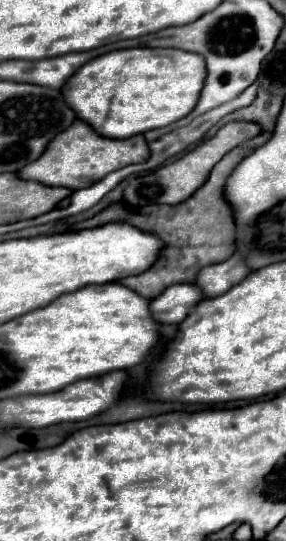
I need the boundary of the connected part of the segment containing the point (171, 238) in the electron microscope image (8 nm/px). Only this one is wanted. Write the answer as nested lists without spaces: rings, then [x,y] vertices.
[[[262,132],[256,138],[236,146],[234,150],[230,150],[210,172],[208,180],[204,186],[200,186],[186,202],[180,202],[176,206],[166,206],[166,204],[154,204],[154,206],[146,206],[136,210],[130,210],[126,204],[116,204],[110,206],[106,210],[102,210],[100,214],[96,214],[94,218],[76,224],[74,228],[94,228],[100,224],[106,224],[110,220],[118,220],[124,218],[128,222],[132,222],[132,226],[140,228],[140,230],[150,230],[152,234],[160,234],[160,238],[166,240],[166,248],[160,254],[160,260],[144,274],[138,276],[128,276],[124,280],[118,280],[120,284],[126,284],[128,288],[136,290],[138,294],[142,294],[144,298],[156,298],[160,296],[168,286],[172,284],[180,284],[180,282],[188,282],[194,284],[198,272],[208,266],[208,264],[216,264],[216,262],[224,262],[228,260],[234,250],[236,250],[236,220],[234,220],[234,210],[228,204],[228,200],[224,198],[224,184],[228,180],[228,176],[232,174],[232,170],[246,158],[250,156],[256,148],[260,148],[264,142],[270,140],[270,132]]]

